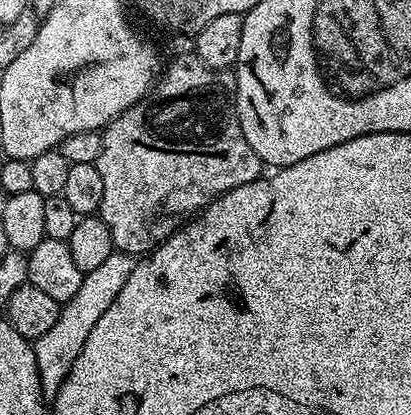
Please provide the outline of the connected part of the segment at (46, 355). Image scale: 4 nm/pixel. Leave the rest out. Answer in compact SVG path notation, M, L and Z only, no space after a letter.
M114 251L107 255L107 260L102 265L85 274L83 283L79 283L79 291L75 291L75 295L71 295L71 299L62 304L61 314L59 319L55 319L54 325L33 342L42 397L52 399L57 396L59 387L63 387L75 359L79 359L79 351L83 351L83 343L87 343L87 335L91 335L95 323L99 323L99 318L107 312L107 307L115 303L119 291L123 291L131 271L135 271L136 266L134 254Z

